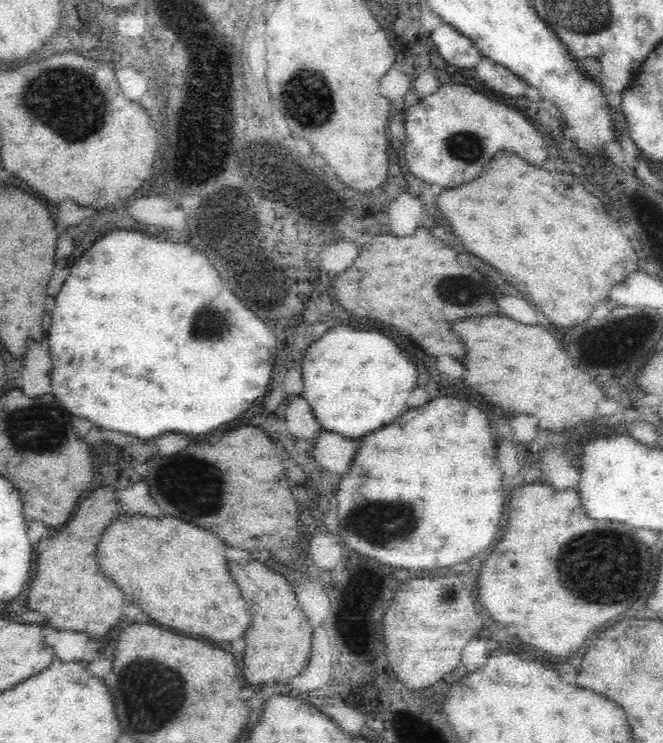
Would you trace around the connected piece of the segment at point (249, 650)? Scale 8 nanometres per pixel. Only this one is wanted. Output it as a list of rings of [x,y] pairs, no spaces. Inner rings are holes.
[[[248,558],[244,564],[227,559],[227,572],[252,610],[252,622],[244,630],[244,676],[250,684],[289,680],[304,668],[310,656],[310,626],[305,612],[289,591],[287,580],[271,571],[265,562]]]

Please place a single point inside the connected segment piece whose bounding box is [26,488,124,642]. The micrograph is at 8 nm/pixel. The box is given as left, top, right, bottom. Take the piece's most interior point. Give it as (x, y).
(66, 586)

